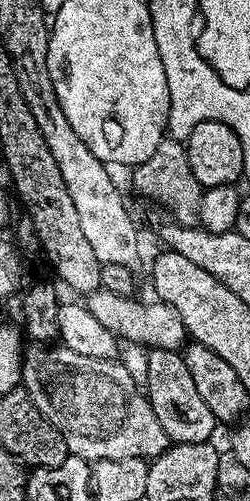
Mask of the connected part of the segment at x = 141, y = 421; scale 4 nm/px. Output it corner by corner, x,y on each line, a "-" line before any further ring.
31,347
23,354
23,371
21,374
22,388
26,389
29,396
33,399
33,403
41,411
41,415
45,415
45,419
49,419
49,423
53,423
53,427
57,427
57,431
61,431
61,435
67,444
68,454
84,457
88,463
94,463
101,459
129,459
130,457
142,457
144,459
154,459
162,455
169,444
165,435
165,427
161,427
161,423
157,423
157,415
153,413
151,402
141,392
140,382
135,381
129,371
125,371
125,367
118,360
114,361
98,361
97,359
88,359
86,355
76,355
74,351
62,347

